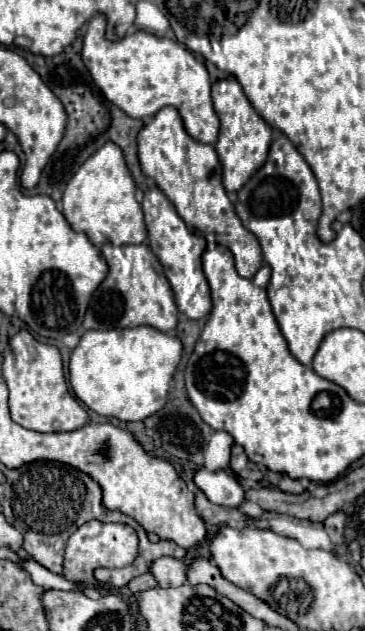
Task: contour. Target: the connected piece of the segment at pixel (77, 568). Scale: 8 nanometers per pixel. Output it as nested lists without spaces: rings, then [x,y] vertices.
[[[89,521],[81,525],[67,541],[63,577],[79,585],[95,585],[93,571],[99,567],[127,567],[137,557],[137,533],[129,525]]]

